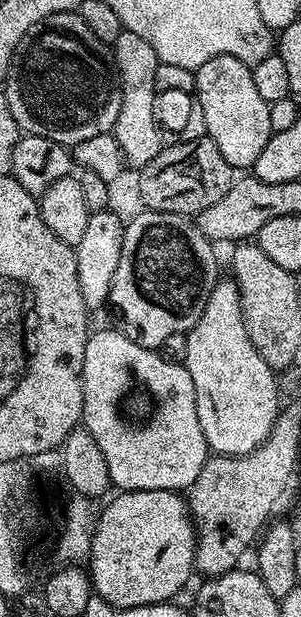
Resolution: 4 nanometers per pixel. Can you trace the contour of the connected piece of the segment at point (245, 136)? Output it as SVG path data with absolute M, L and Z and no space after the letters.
M216 55L196 70L194 93L200 107L204 107L206 136L220 147L220 155L228 159L235 171L249 170L260 159L260 151L264 151L272 133L272 122L268 119L270 104L261 97L252 80L251 66L232 55Z

